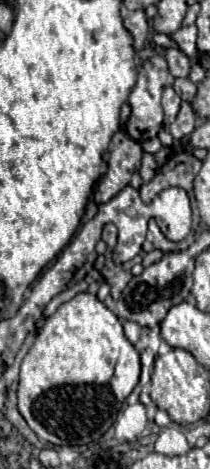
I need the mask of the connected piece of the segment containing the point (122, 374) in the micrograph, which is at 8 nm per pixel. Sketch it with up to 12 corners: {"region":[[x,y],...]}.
{"region":[[94,294],[64,302],[20,366],[18,410],[56,446],[98,440],[140,354]]}

